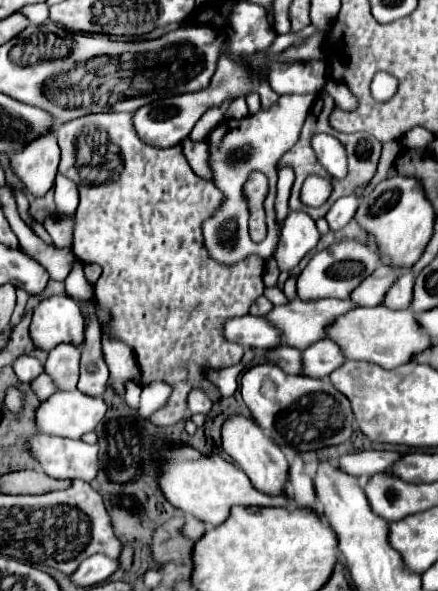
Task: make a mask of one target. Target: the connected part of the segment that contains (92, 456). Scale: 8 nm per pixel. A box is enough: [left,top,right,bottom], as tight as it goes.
[29,434,99,482]

